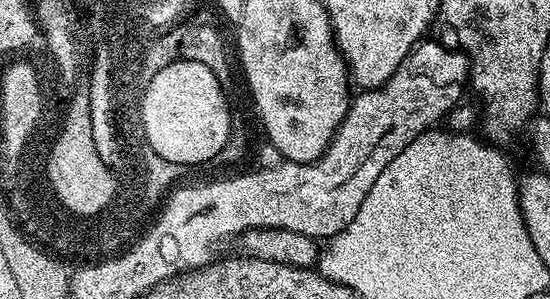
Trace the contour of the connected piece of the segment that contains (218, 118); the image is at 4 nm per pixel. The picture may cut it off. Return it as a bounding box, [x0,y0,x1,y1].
[146,60,234,167]

